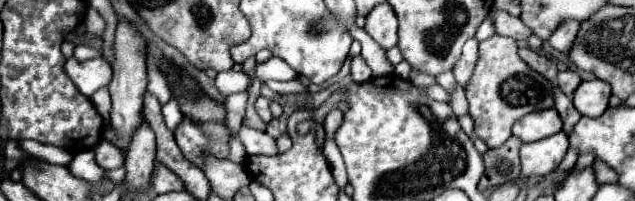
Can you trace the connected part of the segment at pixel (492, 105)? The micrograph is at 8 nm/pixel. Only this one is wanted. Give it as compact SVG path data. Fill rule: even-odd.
M492 35L490 39L480 43L480 57L476 69L466 85L468 113L474 119L474 133L482 139L490 149L500 147L512 135L510 127L516 119L554 107L554 83L544 75L530 69L518 57L518 45L510 37Z

